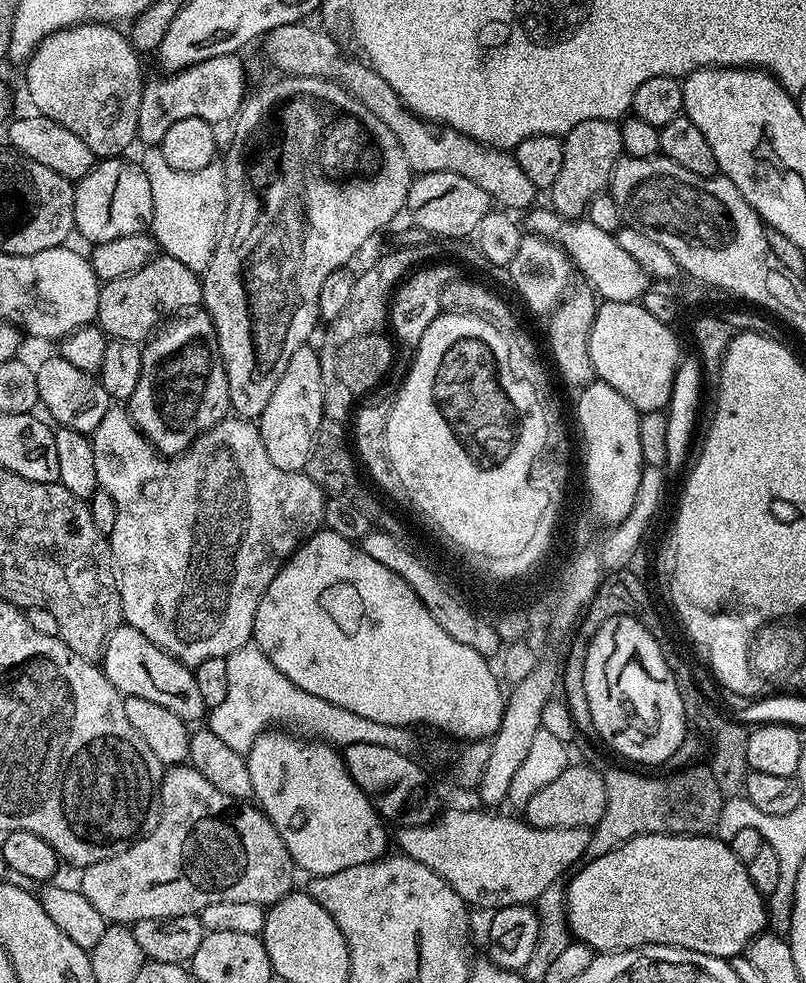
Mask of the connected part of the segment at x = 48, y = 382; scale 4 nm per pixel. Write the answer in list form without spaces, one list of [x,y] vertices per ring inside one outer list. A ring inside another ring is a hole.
[[[58,354],[46,357],[41,364],[35,365],[35,369],[40,404],[48,411],[47,419],[53,425],[91,434],[98,426],[98,422],[102,422],[102,418],[106,418],[110,398],[93,373],[78,370],[78,366],[66,362],[66,358],[62,358]]]

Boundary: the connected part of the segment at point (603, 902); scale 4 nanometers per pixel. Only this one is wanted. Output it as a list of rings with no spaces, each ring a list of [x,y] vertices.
[[[655,832],[645,836],[635,836],[620,845],[620,847],[615,848],[614,851],[589,859],[572,878],[573,880],[567,881],[566,884],[568,893],[568,926],[572,929],[573,937],[579,943],[588,944],[600,954],[625,952],[627,948],[640,948],[644,944],[665,944],[666,946],[694,950],[698,954],[710,954],[711,956],[731,961],[733,956],[741,955],[748,945],[751,944],[753,938],[760,935],[768,927],[768,905],[765,893],[759,892],[754,886],[754,882],[748,873],[748,865],[741,862],[732,853],[731,847],[723,839],[717,838],[712,834],[707,836],[674,836],[667,832]]]

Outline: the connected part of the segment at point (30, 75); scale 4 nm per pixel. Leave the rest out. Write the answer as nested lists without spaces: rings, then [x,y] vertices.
[[[75,24],[72,28],[63,28],[54,34],[50,34],[45,40],[41,40],[37,48],[32,52],[31,58],[26,62],[28,68],[24,72],[24,80],[28,83],[28,96],[32,99],[32,104],[37,113],[46,118],[50,118],[54,122],[58,122],[62,126],[66,126],[66,130],[70,130],[74,134],[78,134],[78,138],[82,138],[82,142],[86,142],[86,146],[90,146],[90,150],[97,158],[120,158],[125,155],[124,152],[132,143],[137,143],[138,133],[140,130],[140,103],[142,102],[142,94],[146,83],[146,76],[140,73],[140,60],[135,48],[132,46],[131,39],[127,35],[124,36],[119,32],[119,27],[110,24]]]

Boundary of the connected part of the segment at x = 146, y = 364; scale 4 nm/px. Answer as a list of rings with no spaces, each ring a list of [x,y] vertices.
[[[192,310],[161,323],[141,347],[142,374],[126,407],[142,435],[161,456],[174,457],[185,452],[202,433],[211,430],[229,415],[228,383],[220,360],[218,334],[211,316],[203,310]]]

